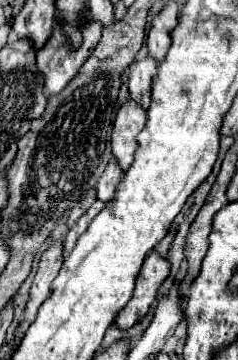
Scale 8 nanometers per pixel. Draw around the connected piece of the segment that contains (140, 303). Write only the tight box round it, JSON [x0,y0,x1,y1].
[115,251,169,329]

